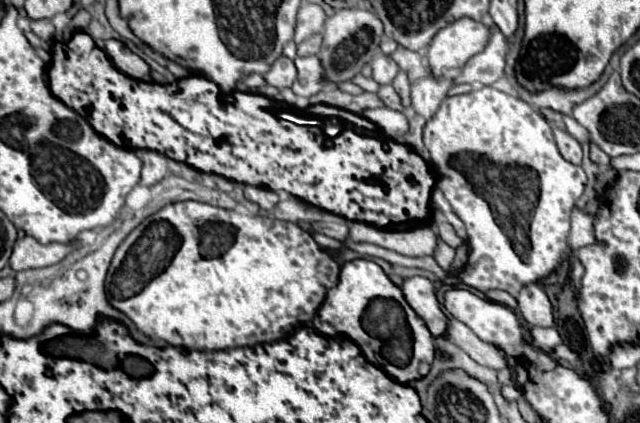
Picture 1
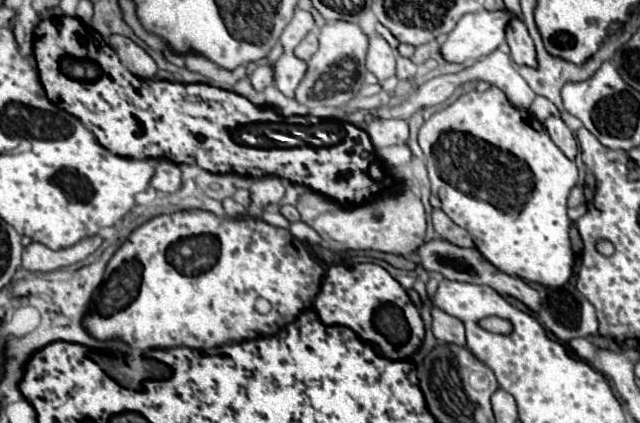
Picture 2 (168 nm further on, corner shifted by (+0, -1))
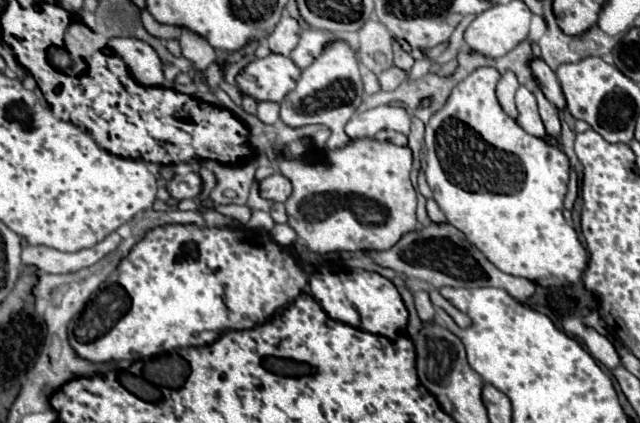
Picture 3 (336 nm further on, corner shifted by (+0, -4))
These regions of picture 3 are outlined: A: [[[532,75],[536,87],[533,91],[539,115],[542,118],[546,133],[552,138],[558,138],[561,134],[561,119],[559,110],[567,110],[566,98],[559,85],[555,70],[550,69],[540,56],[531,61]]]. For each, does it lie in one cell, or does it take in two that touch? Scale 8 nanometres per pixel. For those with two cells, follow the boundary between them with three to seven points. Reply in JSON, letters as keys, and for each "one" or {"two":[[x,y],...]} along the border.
{"A":{"two":[[538,87],[548,99],[559,109]]}}

